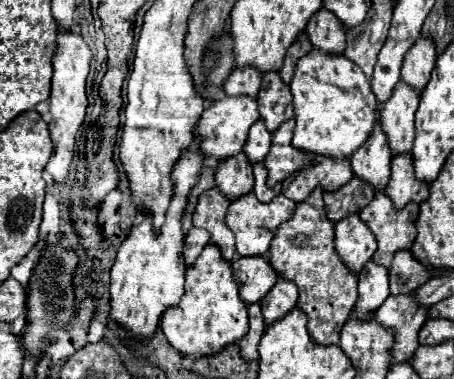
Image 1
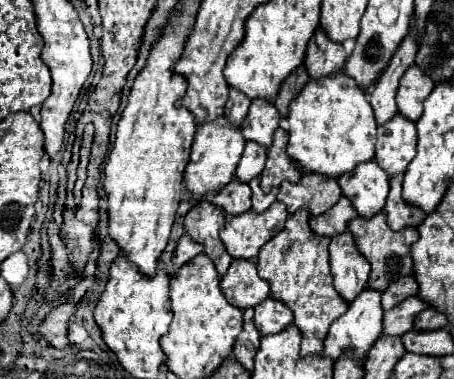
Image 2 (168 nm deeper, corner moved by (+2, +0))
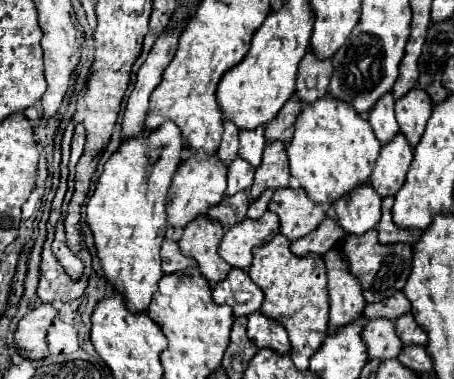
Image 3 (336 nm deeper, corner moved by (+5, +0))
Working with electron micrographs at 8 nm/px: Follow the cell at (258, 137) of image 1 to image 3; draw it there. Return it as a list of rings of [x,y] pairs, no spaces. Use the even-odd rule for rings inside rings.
[[[237,156],[231,164],[229,164],[229,174],[227,174],[227,196],[237,194],[241,190],[249,190],[253,184],[253,174],[255,168],[251,168],[251,164],[247,164],[241,156]]]

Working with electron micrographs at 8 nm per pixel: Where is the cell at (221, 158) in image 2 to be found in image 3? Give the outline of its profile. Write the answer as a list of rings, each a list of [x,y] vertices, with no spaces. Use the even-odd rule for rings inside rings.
[[[193,154],[189,160],[181,162],[175,176],[173,184],[167,196],[167,222],[171,226],[185,226],[199,214],[207,214],[207,210],[213,204],[219,204],[223,194],[227,190],[227,166],[219,160],[217,154],[203,156],[203,154]]]

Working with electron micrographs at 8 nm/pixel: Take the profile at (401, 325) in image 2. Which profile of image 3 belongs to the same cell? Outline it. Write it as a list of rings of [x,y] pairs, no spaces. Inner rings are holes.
[[[369,320],[363,330],[369,358],[389,360],[397,358],[403,344],[395,332],[395,320]]]

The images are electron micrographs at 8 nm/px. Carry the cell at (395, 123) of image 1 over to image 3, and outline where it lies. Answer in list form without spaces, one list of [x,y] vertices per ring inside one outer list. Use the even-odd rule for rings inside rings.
[[[401,132],[387,146],[381,146],[379,160],[375,160],[375,168],[369,178],[379,196],[391,196],[399,192],[405,182],[411,158],[413,148]]]

